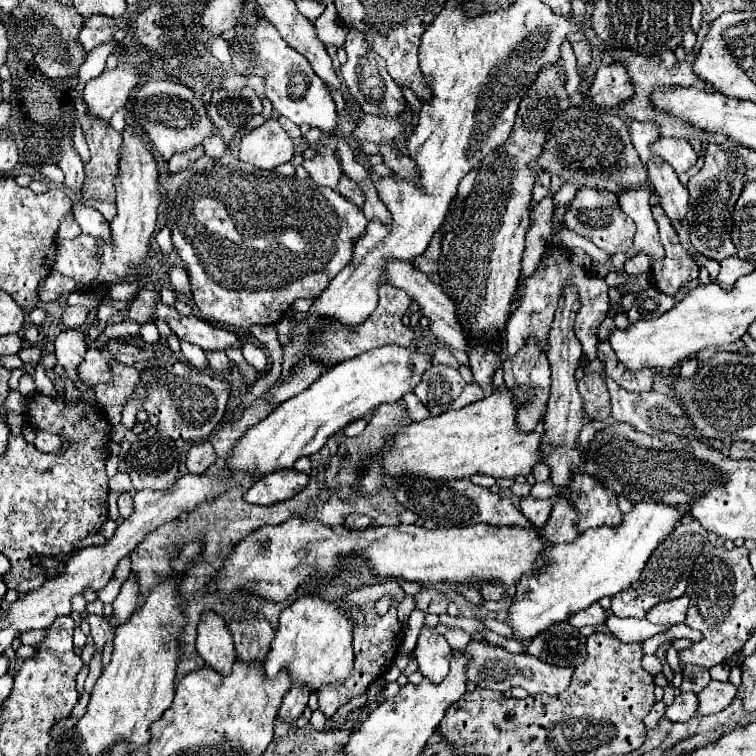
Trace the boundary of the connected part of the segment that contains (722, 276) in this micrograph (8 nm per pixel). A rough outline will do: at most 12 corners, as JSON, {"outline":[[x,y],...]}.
{"outline":[[737,256],[721,262],[717,282],[733,286],[735,280],[753,272],[749,262]]}

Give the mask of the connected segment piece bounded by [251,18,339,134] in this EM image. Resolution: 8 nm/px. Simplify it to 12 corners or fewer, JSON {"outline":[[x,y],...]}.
{"outline":[[265,18],[251,60],[267,70],[265,94],[297,126],[327,134],[335,102],[307,58]]}

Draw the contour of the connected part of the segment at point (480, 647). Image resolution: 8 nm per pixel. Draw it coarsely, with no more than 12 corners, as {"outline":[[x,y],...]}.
{"outline":[[471,640],[467,680],[479,688],[557,696],[573,670]]}

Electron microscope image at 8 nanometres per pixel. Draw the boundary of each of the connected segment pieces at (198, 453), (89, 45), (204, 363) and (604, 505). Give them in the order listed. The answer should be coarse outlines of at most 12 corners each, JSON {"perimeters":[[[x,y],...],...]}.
{"perimeters":[[[211,442],[193,444],[187,470],[203,474],[215,460]],[[107,16],[85,18],[79,44],[91,52],[113,40],[117,24]],[[181,340],[185,360],[199,370],[209,370],[203,348]],[[575,474],[569,500],[577,532],[619,526],[615,494]]]}

